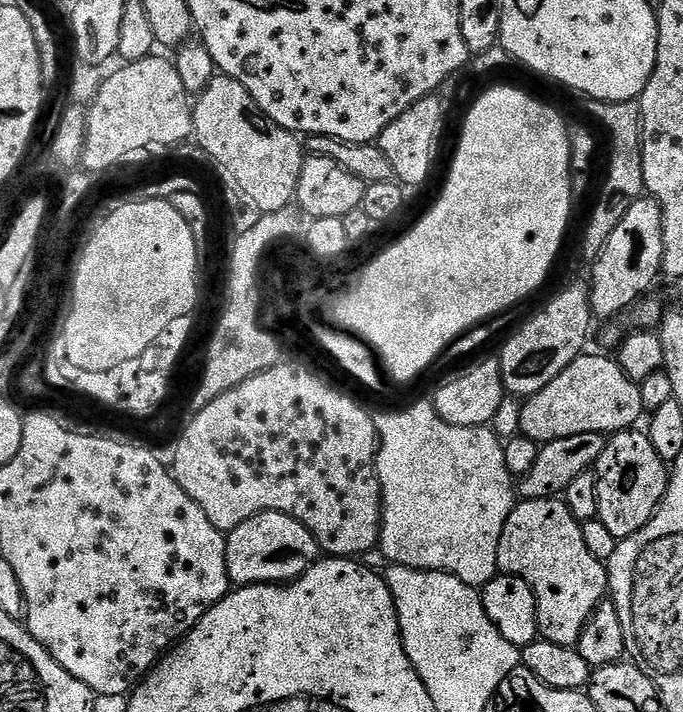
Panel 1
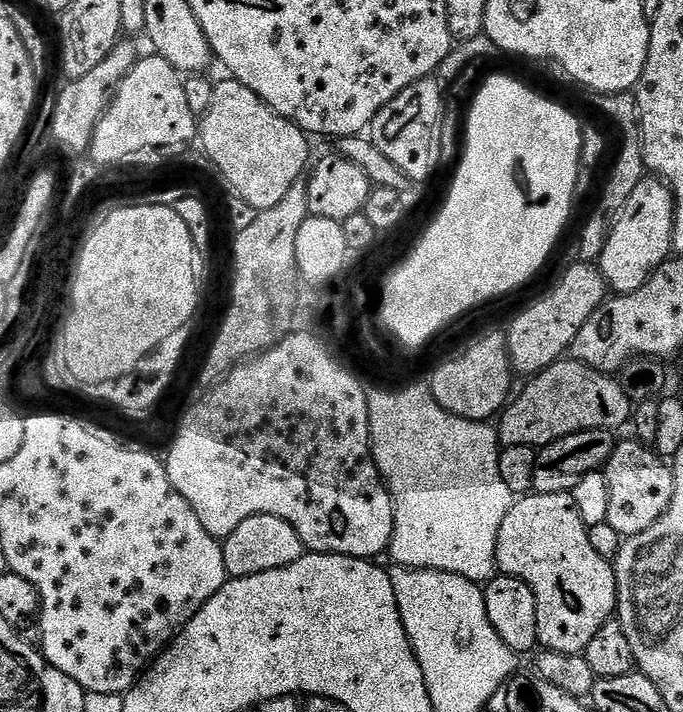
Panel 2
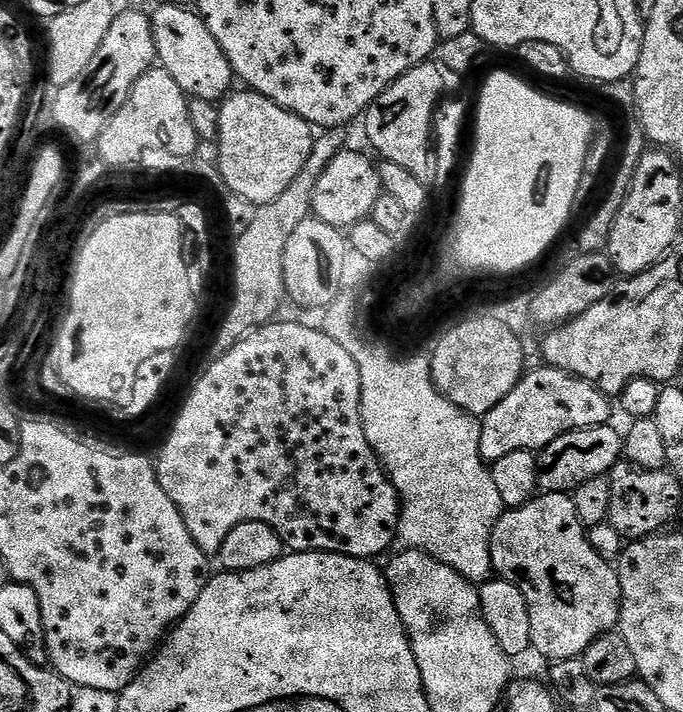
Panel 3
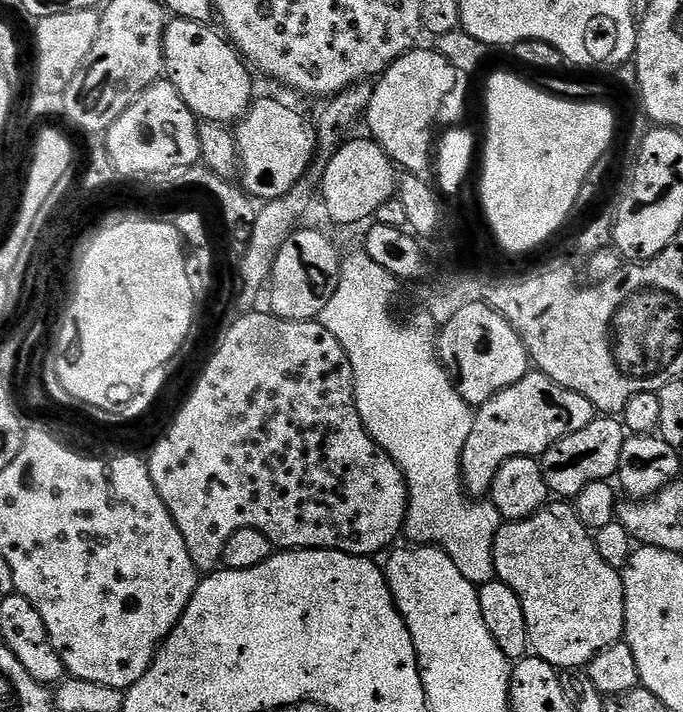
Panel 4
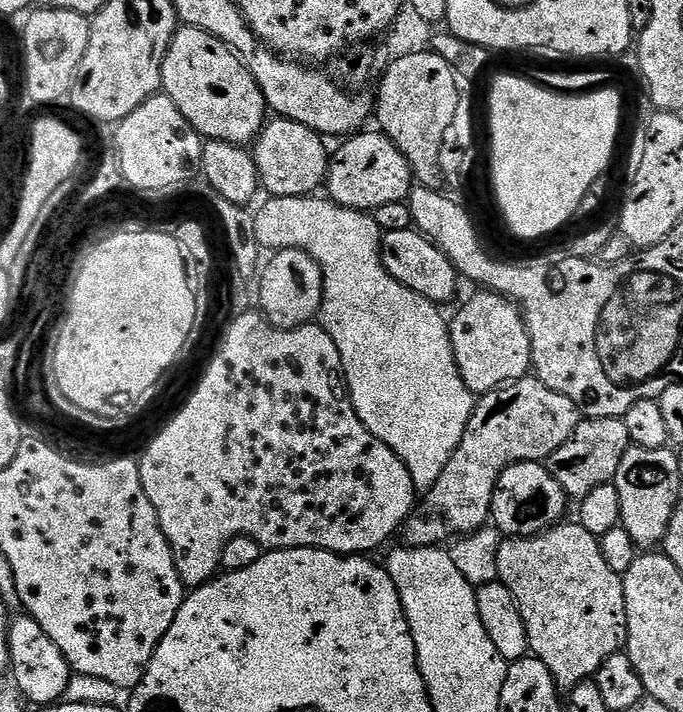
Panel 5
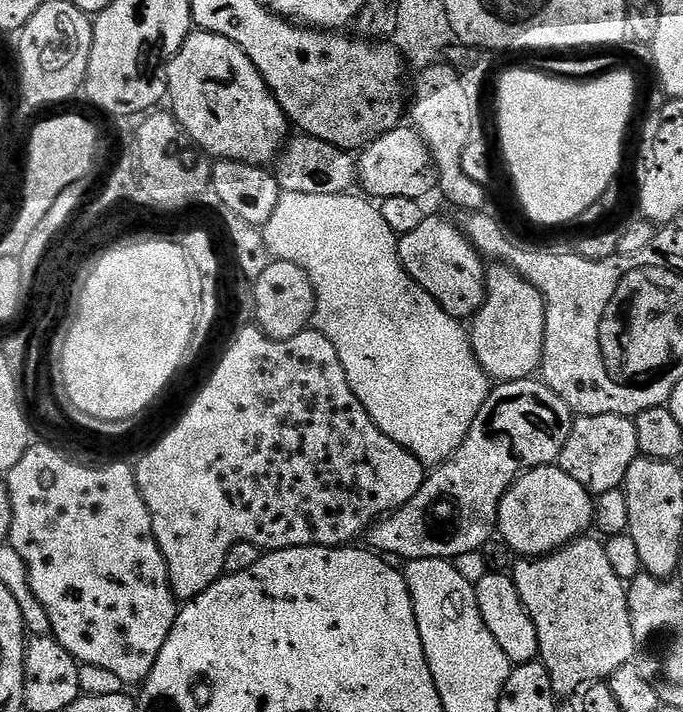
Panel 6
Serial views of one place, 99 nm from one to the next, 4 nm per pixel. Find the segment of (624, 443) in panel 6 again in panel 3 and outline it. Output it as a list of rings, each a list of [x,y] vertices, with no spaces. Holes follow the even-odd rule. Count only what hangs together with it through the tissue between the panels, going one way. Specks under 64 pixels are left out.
[[[608,424],[562,434],[562,438],[550,442],[550,446],[546,446],[539,453],[536,462],[539,491],[571,494],[578,486],[582,486],[582,482],[590,482],[590,478],[608,476],[612,467],[621,463],[623,451],[621,433],[619,431],[616,433]]]

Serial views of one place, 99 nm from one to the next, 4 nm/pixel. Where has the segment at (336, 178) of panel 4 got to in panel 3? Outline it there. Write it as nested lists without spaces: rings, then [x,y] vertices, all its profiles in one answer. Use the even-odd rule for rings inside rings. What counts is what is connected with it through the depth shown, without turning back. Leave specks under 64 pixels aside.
[[[345,150],[337,154],[334,162],[330,162],[330,166],[326,166],[326,171],[314,190],[313,217],[341,230],[351,230],[359,220],[371,217],[374,202],[378,202],[382,189],[380,169],[375,163],[372,165],[373,157],[368,156],[363,156],[360,152]]]

